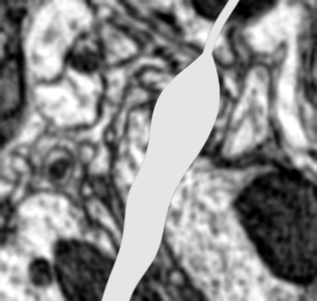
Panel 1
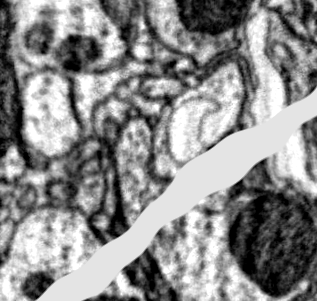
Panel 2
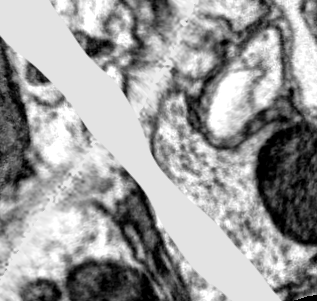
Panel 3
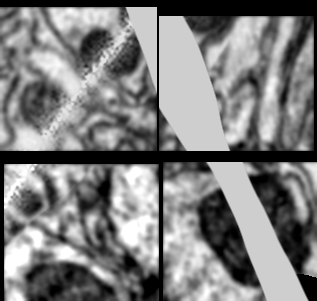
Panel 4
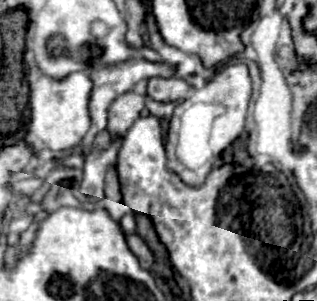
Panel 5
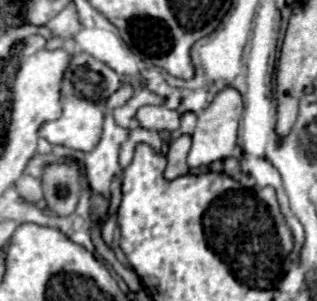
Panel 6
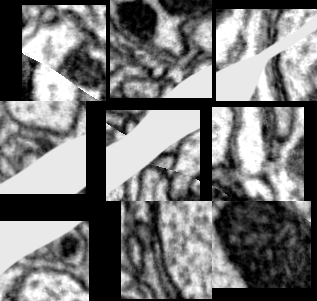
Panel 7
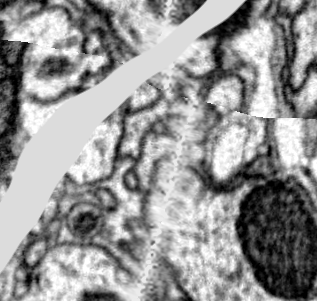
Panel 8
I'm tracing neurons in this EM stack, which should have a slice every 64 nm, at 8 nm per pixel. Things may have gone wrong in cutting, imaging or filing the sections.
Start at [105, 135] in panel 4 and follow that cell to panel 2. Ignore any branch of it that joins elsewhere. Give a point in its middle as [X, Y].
[154, 86]

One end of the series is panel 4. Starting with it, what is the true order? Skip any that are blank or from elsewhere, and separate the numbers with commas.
4, 6, 7, 1, 8, 3, 5, 2

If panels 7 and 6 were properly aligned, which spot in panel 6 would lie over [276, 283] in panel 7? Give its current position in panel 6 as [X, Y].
[252, 265]

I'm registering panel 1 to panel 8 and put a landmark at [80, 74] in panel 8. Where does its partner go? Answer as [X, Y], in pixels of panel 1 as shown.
[76, 41]

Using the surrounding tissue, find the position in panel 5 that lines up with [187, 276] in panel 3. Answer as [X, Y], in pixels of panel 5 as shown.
[195, 290]

